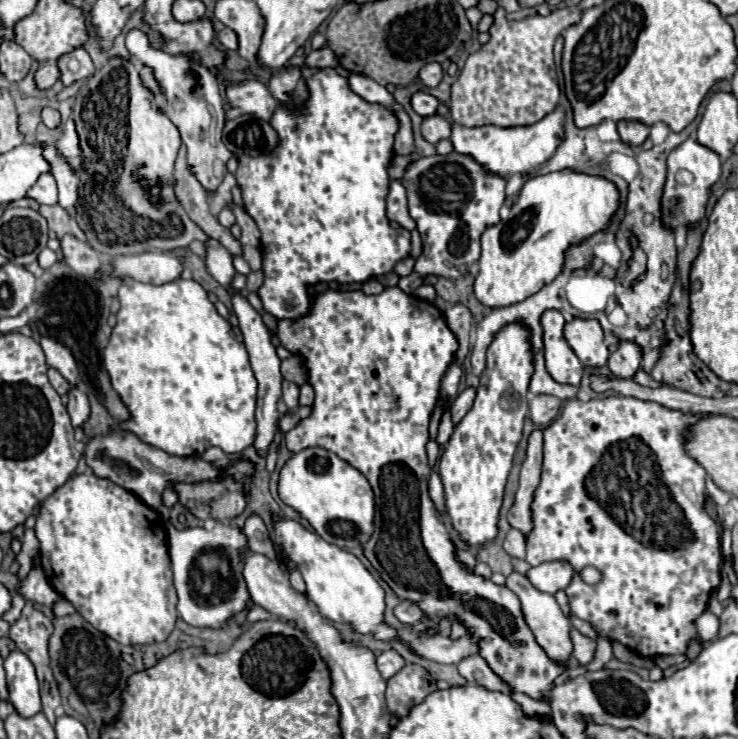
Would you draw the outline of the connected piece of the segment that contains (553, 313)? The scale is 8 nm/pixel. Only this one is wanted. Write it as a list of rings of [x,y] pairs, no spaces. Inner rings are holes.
[[[545,310],[541,316],[543,326],[543,344],[545,344],[545,362],[547,372],[557,380],[559,384],[571,384],[579,386],[579,380],[583,376],[583,364],[567,344],[563,336],[565,318],[559,310]]]

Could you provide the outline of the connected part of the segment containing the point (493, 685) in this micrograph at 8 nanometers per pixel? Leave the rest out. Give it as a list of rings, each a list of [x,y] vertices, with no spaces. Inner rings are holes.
[[[471,654],[471,656],[463,658],[457,664],[457,670],[469,684],[479,684],[489,690],[499,690],[499,692],[511,694],[511,688],[507,684],[501,684],[501,680],[497,680],[497,676],[493,676],[493,670],[485,664],[485,660],[481,660],[479,654]]]

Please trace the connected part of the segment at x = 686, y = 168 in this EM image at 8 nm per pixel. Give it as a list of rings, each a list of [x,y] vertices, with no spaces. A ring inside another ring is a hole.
[[[689,138],[681,146],[677,146],[667,158],[667,182],[661,196],[661,222],[665,228],[675,230],[679,226],[699,226],[705,216],[705,206],[711,196],[711,186],[721,176],[721,160],[719,156],[701,146],[697,140]]]

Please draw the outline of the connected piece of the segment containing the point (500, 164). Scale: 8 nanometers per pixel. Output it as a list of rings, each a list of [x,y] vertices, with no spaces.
[[[555,108],[553,112],[549,112],[545,118],[541,118],[539,122],[535,122],[531,126],[499,128],[499,126],[487,124],[487,126],[467,128],[467,126],[461,126],[461,124],[453,124],[451,142],[455,146],[455,152],[469,154],[479,164],[483,164],[489,172],[509,178],[511,174],[517,174],[517,172],[527,174],[533,166],[547,162],[565,138],[563,124],[565,124],[565,112],[559,110],[559,108]]]

